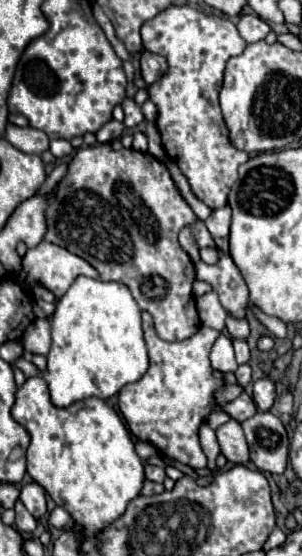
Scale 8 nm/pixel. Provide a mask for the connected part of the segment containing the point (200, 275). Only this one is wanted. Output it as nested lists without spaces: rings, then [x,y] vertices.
[[[223,253],[219,263],[215,265],[205,265],[203,261],[195,263],[197,279],[209,283],[217,293],[219,301],[225,307],[225,311],[235,317],[235,319],[245,319],[247,309],[249,309],[249,291],[247,285],[233,263],[233,259]]]

